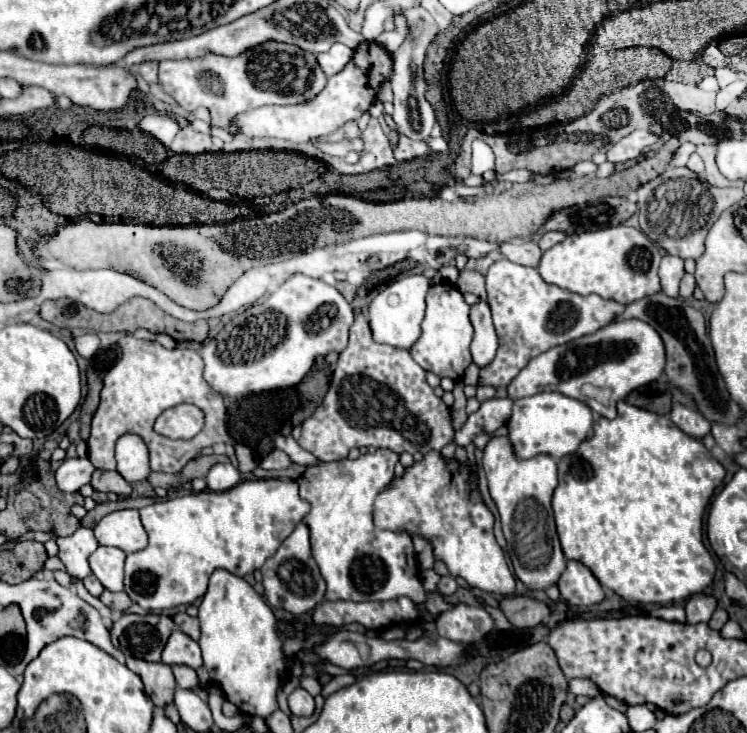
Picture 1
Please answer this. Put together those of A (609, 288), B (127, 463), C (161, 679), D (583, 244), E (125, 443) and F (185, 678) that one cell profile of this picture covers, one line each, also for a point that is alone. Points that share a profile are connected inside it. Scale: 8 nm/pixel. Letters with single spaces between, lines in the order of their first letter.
A D
B E
C
F

